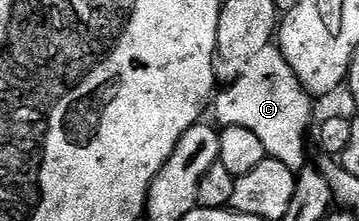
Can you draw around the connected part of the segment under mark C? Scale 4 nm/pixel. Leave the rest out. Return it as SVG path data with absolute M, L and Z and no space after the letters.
M268 46L261 50L252 60L246 61L242 65L243 73L228 86L220 91L213 100L213 112L220 120L223 128L229 126L245 126L245 130L250 130L252 134L257 134L257 139L265 145L268 157L277 162L285 162L289 170L300 173L308 167L307 160L307 131L311 128L311 103L312 97L303 88L303 84L293 74L287 59L283 57L283 52L277 46Z

